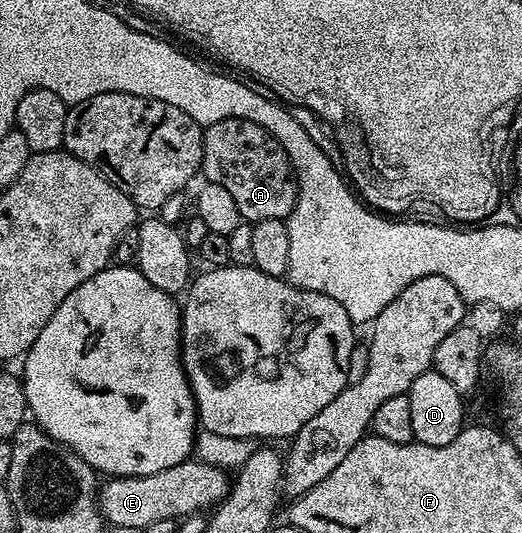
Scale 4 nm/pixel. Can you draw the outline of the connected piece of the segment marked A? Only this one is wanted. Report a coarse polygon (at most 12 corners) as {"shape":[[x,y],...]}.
{"shape":[[248,119],[205,126],[200,173],[246,223],[298,202],[284,147]]}

